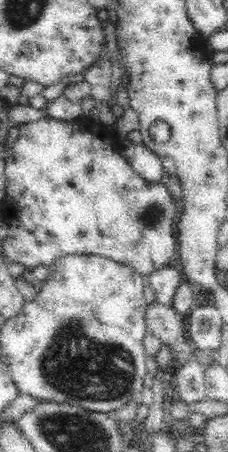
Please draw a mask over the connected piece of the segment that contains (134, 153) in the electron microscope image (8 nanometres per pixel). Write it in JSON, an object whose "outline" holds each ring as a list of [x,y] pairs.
{"outline":[[[124,143],[122,156],[136,176],[144,179],[147,183],[158,183],[163,172],[156,156],[150,152],[142,143]]]}

